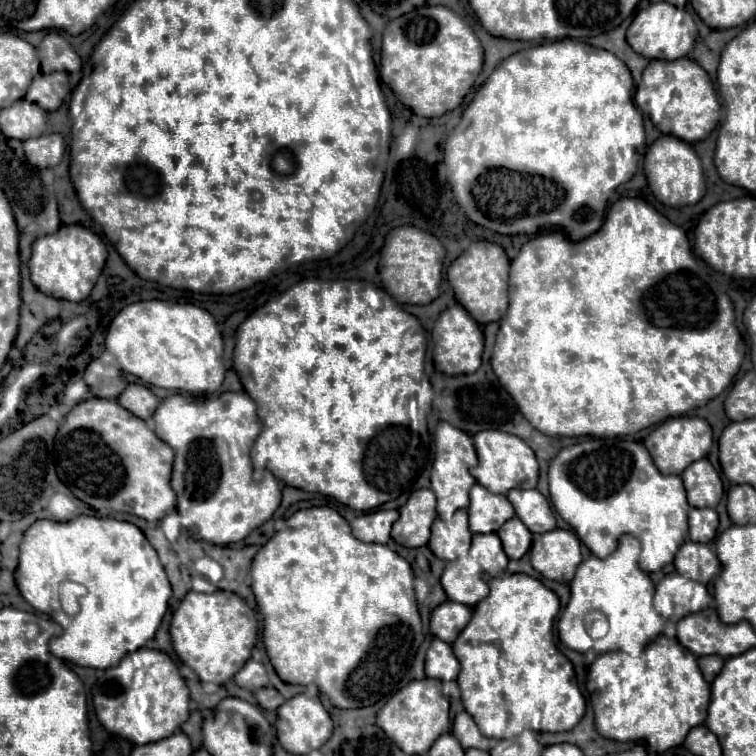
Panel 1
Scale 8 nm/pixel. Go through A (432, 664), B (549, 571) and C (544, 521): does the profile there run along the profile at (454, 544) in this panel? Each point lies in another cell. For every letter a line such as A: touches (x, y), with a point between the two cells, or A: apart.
A: apart
B: apart
C: apart

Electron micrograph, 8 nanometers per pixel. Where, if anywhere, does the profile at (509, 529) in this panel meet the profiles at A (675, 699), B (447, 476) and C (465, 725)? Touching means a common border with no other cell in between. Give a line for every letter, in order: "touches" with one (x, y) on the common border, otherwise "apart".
A: apart
B: apart
C: apart

